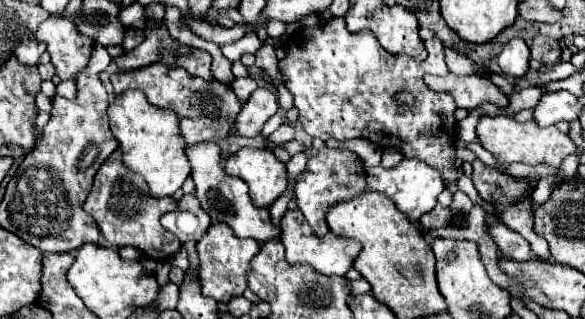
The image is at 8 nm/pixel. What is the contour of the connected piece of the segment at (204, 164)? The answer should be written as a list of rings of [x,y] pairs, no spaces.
[[[197,143],[197,145],[189,145],[185,149],[187,153],[187,159],[191,163],[191,179],[195,181],[195,197],[199,199],[201,207],[209,213],[211,221],[221,221],[221,223],[227,223],[233,233],[237,237],[251,237],[259,243],[265,243],[273,237],[279,237],[279,229],[273,227],[271,219],[269,219],[269,209],[263,211],[263,209],[257,209],[251,199],[249,199],[249,187],[245,181],[241,181],[239,177],[229,177],[223,167],[221,167],[221,161],[223,161],[223,151],[219,145],[215,143]]]

